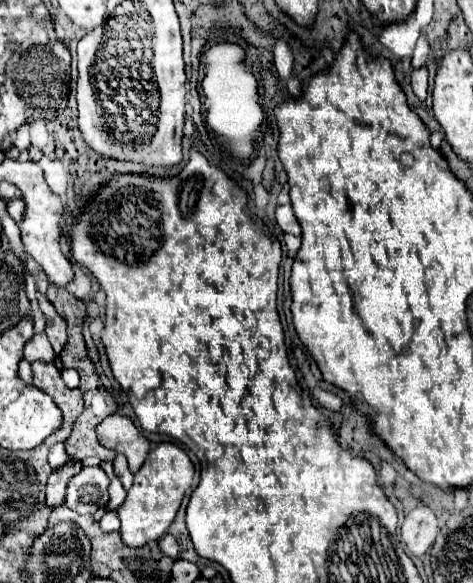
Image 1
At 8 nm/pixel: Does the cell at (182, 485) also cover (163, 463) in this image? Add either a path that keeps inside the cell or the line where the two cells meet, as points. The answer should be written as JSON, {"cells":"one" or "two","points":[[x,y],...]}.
{"cells":"one","points":[[173,474]]}

